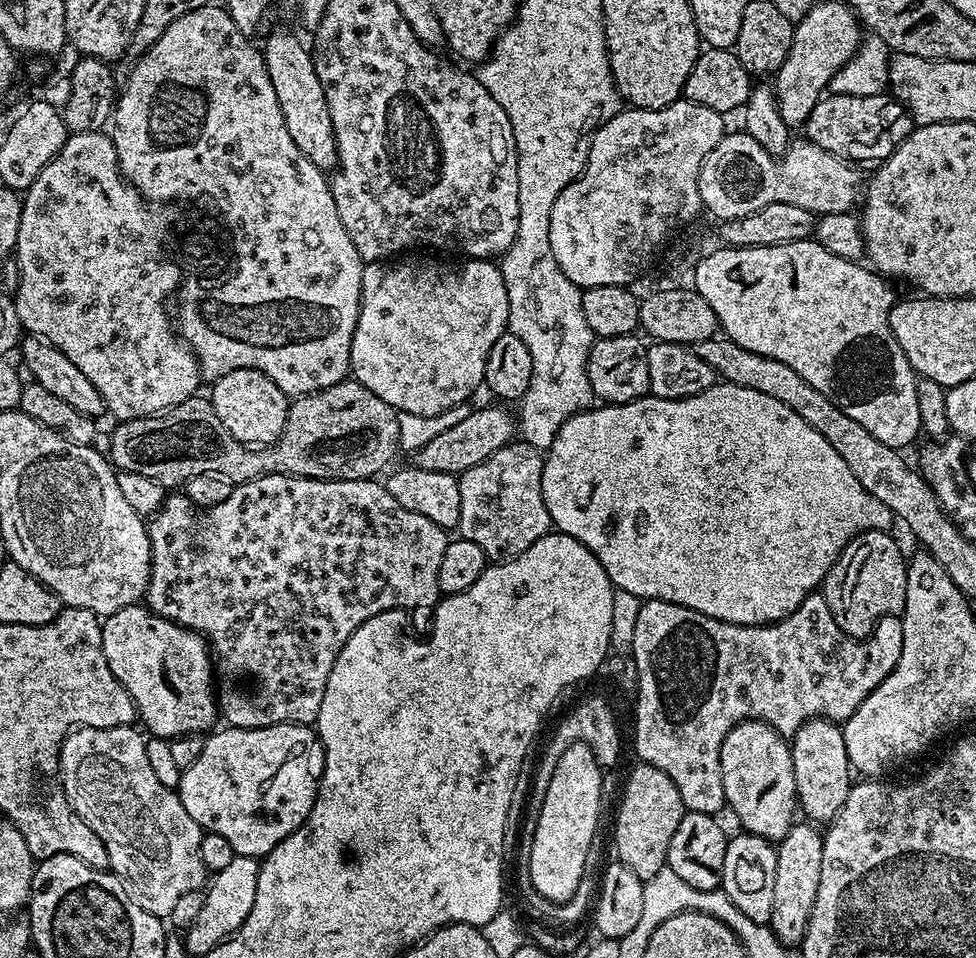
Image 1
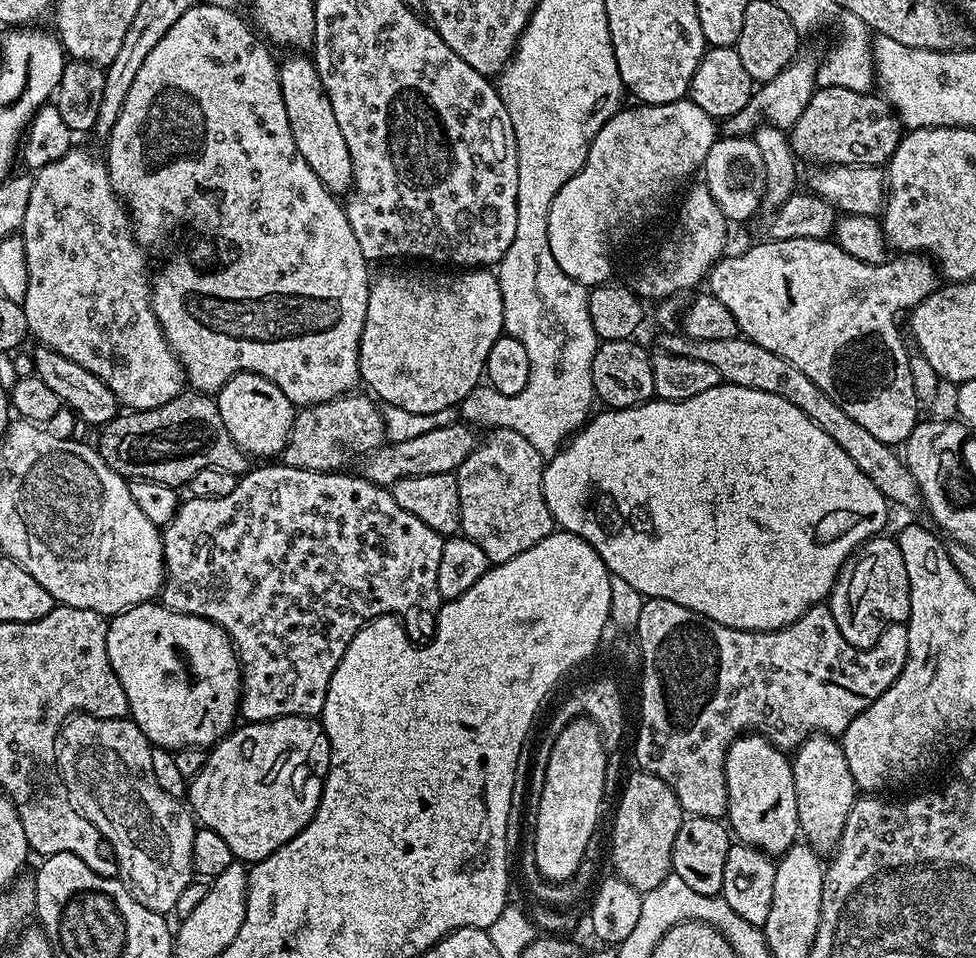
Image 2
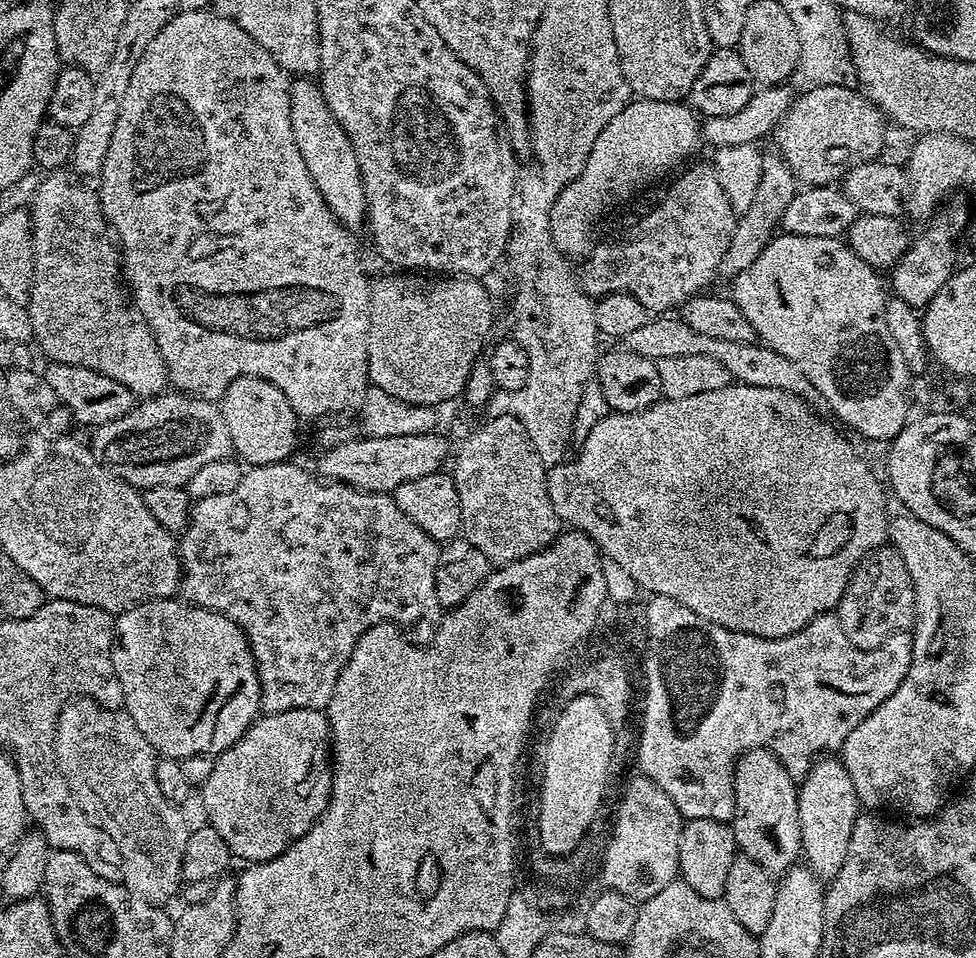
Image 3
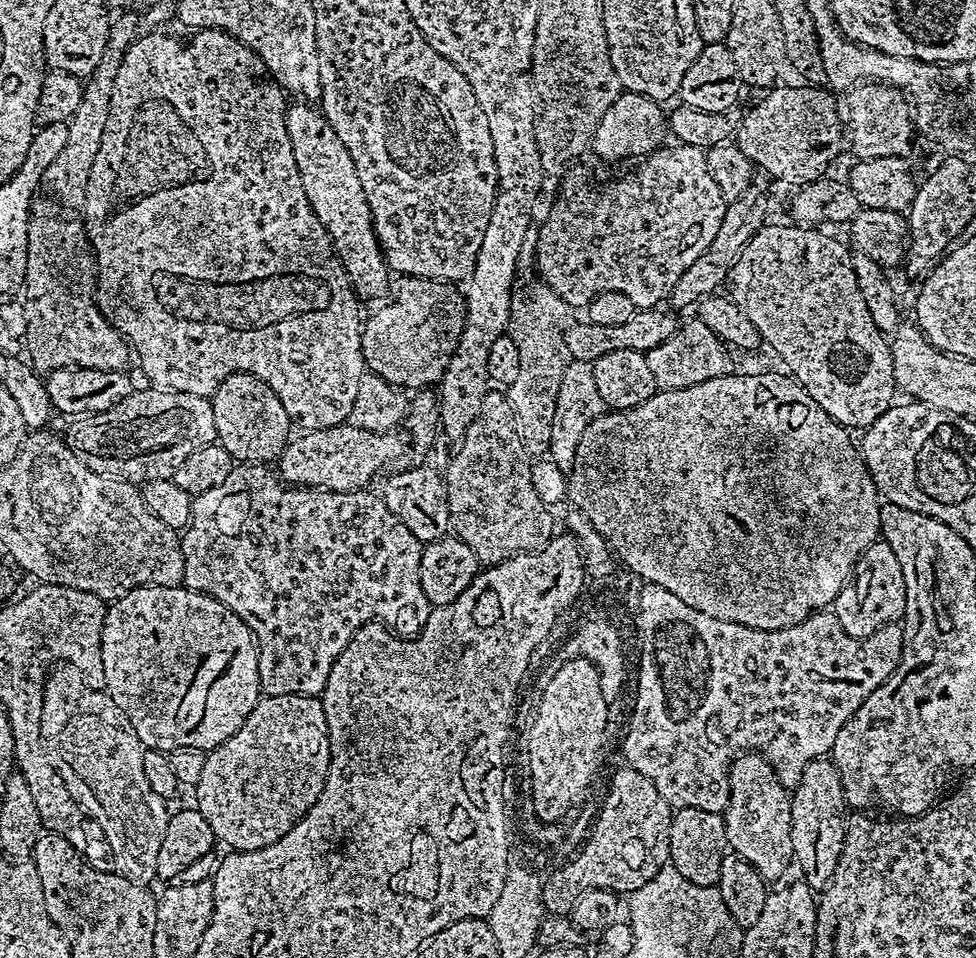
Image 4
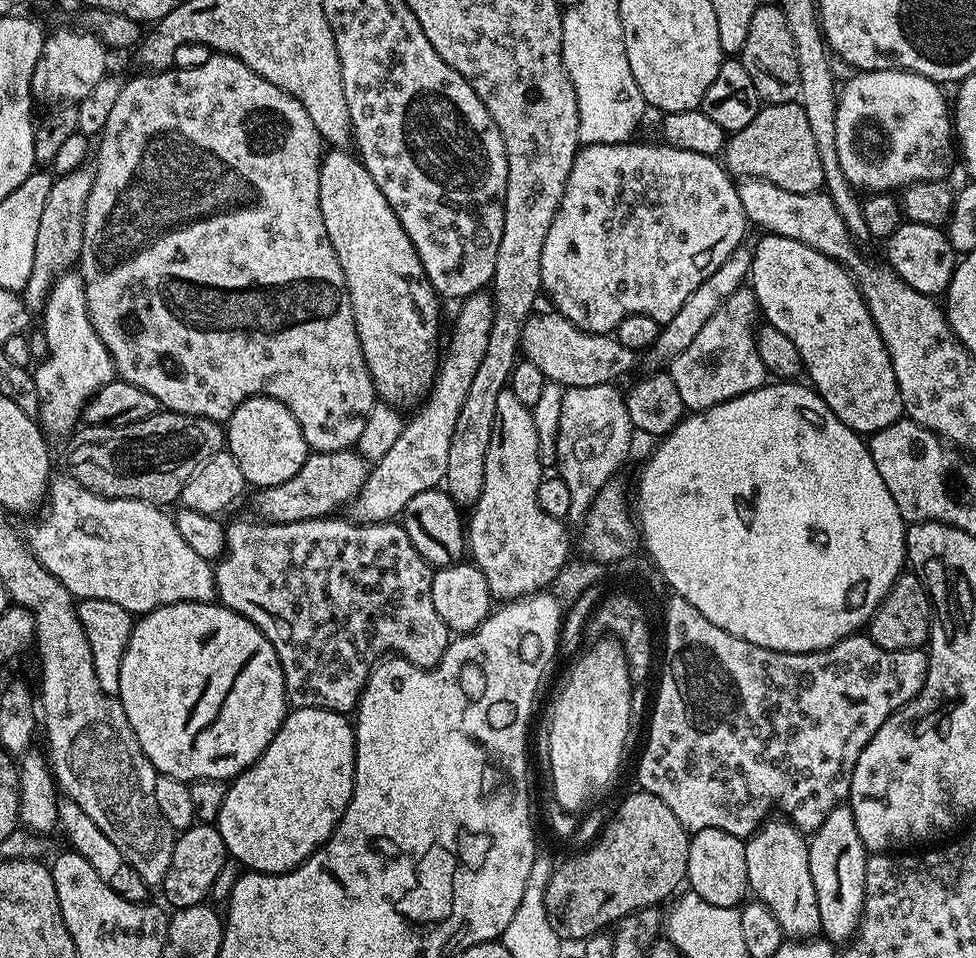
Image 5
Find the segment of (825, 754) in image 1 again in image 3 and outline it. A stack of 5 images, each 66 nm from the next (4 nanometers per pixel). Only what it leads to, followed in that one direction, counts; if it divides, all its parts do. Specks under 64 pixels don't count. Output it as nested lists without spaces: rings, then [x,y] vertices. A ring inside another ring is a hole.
[[[836,758],[817,759],[799,785],[797,794],[798,818],[801,822],[800,850],[806,867],[821,882],[831,882],[842,870],[850,850],[854,822],[862,812],[862,805],[856,799],[854,782],[850,782],[850,774],[839,759],[832,759]]]

